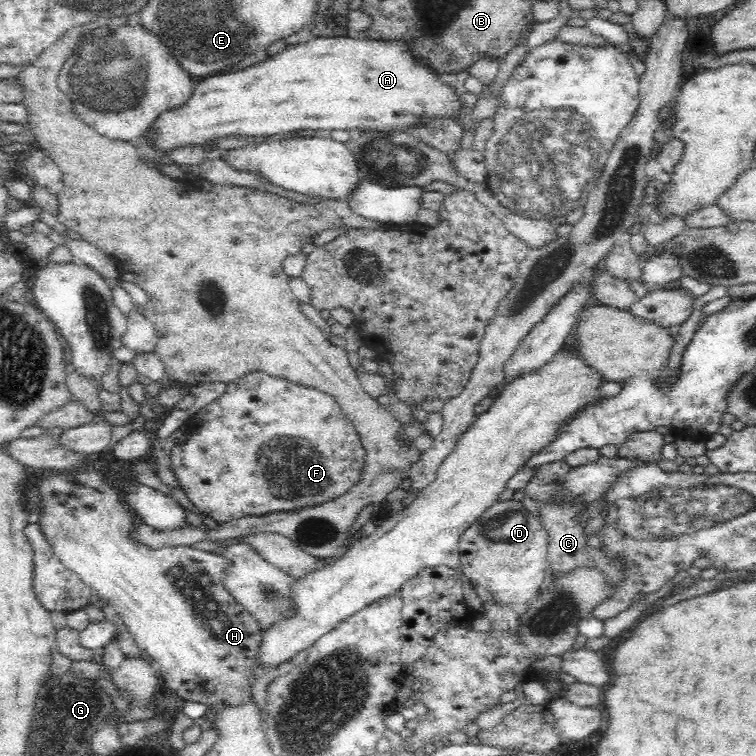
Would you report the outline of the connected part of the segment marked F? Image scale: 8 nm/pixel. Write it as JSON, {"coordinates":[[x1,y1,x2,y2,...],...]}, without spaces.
{"coordinates":[[262,371,249,372,230,383,223,395,190,416,184,428,190,436,184,444,174,445,172,471,190,502,219,523,334,500,360,480,365,464,360,435,333,396]]}

